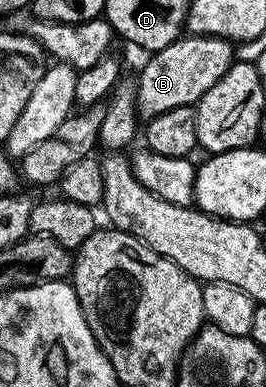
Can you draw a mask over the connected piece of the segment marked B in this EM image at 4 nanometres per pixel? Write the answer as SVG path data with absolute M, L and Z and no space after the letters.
M192 35L180 37L173 45L154 52L151 59L137 74L137 108L144 120L157 117L169 109L190 107L199 102L201 96L225 75L236 62L232 40L218 39L212 35Z

